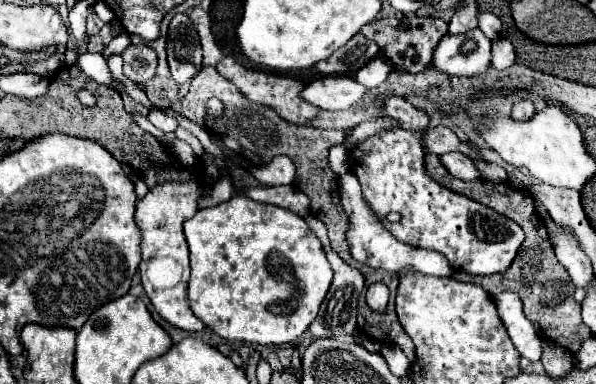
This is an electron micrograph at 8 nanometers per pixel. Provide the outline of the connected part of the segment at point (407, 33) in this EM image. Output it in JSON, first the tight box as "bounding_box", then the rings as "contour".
{"bounding_box":[361,18,447,74],"contour":[[[381,18],[375,20],[371,24],[365,24],[365,28],[361,28],[363,36],[369,40],[375,40],[377,46],[381,48],[381,52],[401,70],[401,72],[409,72],[409,74],[419,74],[423,72],[431,60],[433,60],[433,52],[439,44],[439,40],[447,34],[447,24],[441,18]]]}

